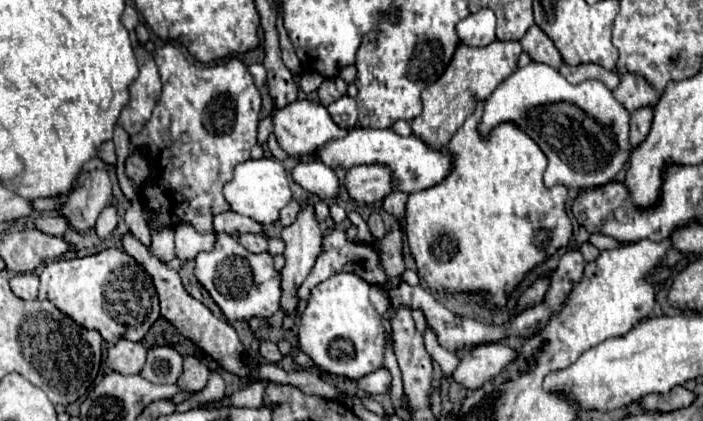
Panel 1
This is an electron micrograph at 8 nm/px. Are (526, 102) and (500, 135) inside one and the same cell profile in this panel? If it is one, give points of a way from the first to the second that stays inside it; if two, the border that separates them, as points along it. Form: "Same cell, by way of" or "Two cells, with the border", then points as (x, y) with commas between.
Two cells, with the border (485, 101), (483, 117), (479, 126), (480, 133), (487, 135), (497, 124), (504, 121), (513, 121), (541, 147), (541, 150), (547, 155), (548, 164)

